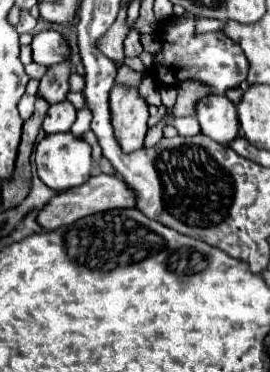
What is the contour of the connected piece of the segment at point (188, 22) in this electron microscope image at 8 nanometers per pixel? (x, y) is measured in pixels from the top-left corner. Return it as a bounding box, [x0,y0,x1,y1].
[154,16,248,94]

